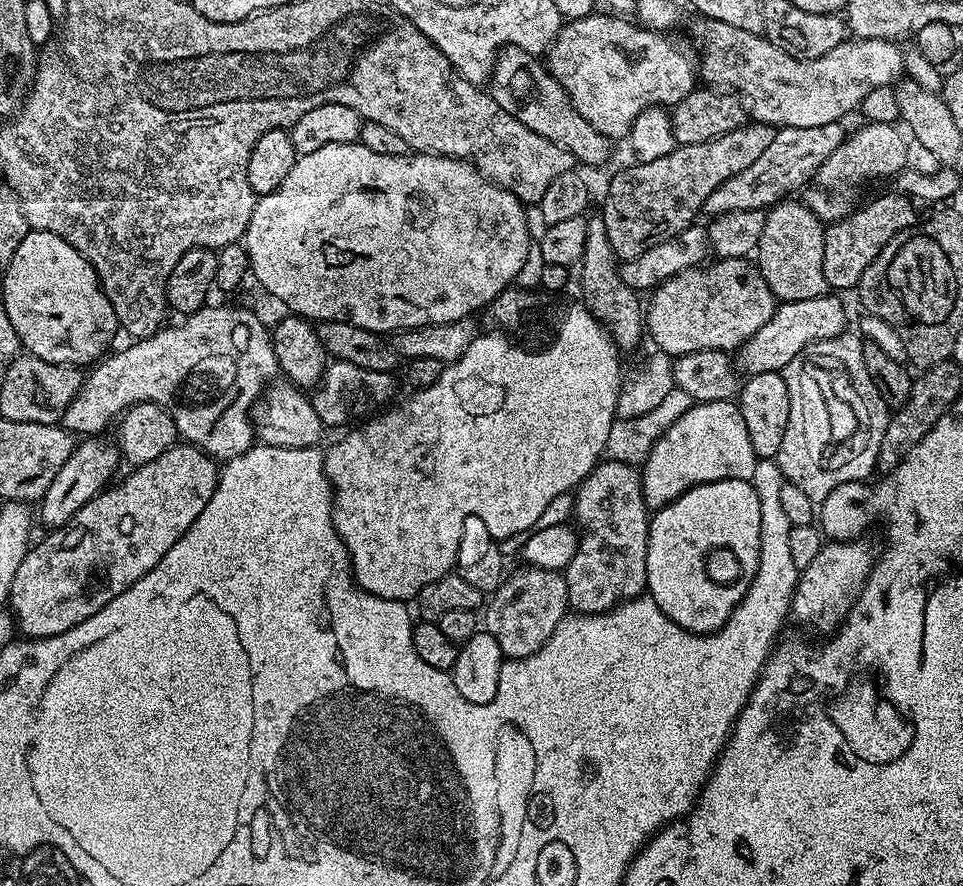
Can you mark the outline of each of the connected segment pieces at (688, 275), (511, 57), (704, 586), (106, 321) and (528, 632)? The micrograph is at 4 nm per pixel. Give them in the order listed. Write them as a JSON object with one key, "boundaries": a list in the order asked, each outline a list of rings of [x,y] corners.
{"boundaries":[[[[724,258],[716,263],[720,264],[686,269],[651,293],[652,301],[646,304],[646,332],[659,351],[673,358],[700,350],[732,354],[770,322],[778,301],[759,267],[748,258]]],[[[505,44],[496,54],[496,64],[490,77],[490,94],[506,114],[514,114],[522,126],[530,126],[534,134],[550,138],[562,146],[575,161],[596,168],[608,160],[613,141],[594,128],[568,100],[564,87],[552,77],[545,61],[539,55],[522,50],[513,44]]],[[[719,480],[709,484],[699,484],[683,492],[676,500],[672,500],[665,508],[655,509],[648,521],[648,549],[646,550],[646,578],[648,579],[647,595],[678,626],[691,632],[716,632],[730,618],[732,611],[740,605],[750,582],[756,577],[760,565],[760,531],[762,530],[762,510],[758,502],[755,487],[747,480]]],[[[30,230],[26,238],[22,238],[22,246],[14,250],[14,258],[3,269],[6,314],[14,326],[14,333],[20,339],[20,347],[27,355],[37,356],[51,364],[71,364],[88,366],[99,361],[113,347],[112,339],[118,333],[114,306],[106,298],[104,289],[100,287],[100,279],[70,242],[58,238],[49,232]]],[[[520,566],[513,576],[511,573],[491,593],[483,609],[484,616],[482,612],[482,628],[498,638],[498,646],[502,646],[502,654],[507,659],[521,660],[542,650],[542,646],[548,641],[550,634],[554,634],[568,611],[568,587],[563,571]]]]}

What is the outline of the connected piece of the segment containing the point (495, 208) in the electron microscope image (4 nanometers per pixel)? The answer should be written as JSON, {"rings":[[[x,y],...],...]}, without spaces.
{"rings":[[[331,144],[330,146],[322,146],[322,150],[314,150],[314,154],[306,154],[305,156],[297,156],[294,162],[294,170],[290,170],[290,174],[286,174],[286,182],[282,182],[282,186],[278,186],[276,192],[271,192],[265,196],[259,197],[254,206],[254,214],[250,214],[250,222],[244,231],[244,239],[242,241],[244,249],[248,252],[248,266],[251,275],[256,276],[256,280],[273,296],[276,300],[281,300],[285,304],[289,313],[303,316],[305,320],[313,322],[323,322],[325,320],[348,320],[354,326],[362,326],[371,332],[379,332],[381,334],[395,334],[405,328],[421,328],[427,324],[449,324],[455,320],[461,320],[463,316],[472,316],[486,309],[489,303],[504,288],[509,287],[515,281],[516,275],[522,269],[522,264],[526,260],[530,237],[528,237],[528,216],[525,205],[520,203],[520,199],[512,192],[507,192],[504,188],[499,188],[492,180],[484,176],[483,173],[476,169],[476,165],[468,163],[467,160],[456,160],[452,156],[438,156],[435,152],[417,152],[406,156],[391,156],[390,154],[374,154],[374,150],[366,150],[366,146],[361,144]]]}

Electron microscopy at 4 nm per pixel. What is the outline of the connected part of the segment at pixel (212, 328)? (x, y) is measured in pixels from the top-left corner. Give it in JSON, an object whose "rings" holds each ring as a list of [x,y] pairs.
{"rings":[[[224,304],[212,307],[205,306],[185,315],[181,324],[173,328],[161,327],[153,336],[137,339],[129,348],[113,351],[93,363],[92,373],[89,376],[87,373],[80,381],[74,402],[66,406],[63,428],[73,434],[81,432],[79,435],[84,438],[96,438],[126,409],[136,404],[157,404],[174,418],[177,437],[201,448],[213,460],[230,462],[235,456],[246,456],[254,444],[252,408],[278,376],[272,333],[269,325],[264,325],[248,308],[227,308]]]}

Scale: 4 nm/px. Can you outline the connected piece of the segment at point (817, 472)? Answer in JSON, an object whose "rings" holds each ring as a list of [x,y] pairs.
{"rings":[[[799,352],[798,358],[790,358],[782,373],[786,390],[790,390],[790,422],[774,459],[787,483],[798,486],[806,498],[819,502],[828,497],[830,490],[838,490],[846,482],[867,481],[871,477],[868,475],[877,471],[876,459],[890,409],[884,403],[880,387],[873,381],[852,390],[852,394],[862,394],[854,408],[844,408],[846,412],[840,412],[840,408],[824,408],[824,402],[816,398],[820,392],[808,384],[808,378],[800,378],[804,366],[806,362]]]}

